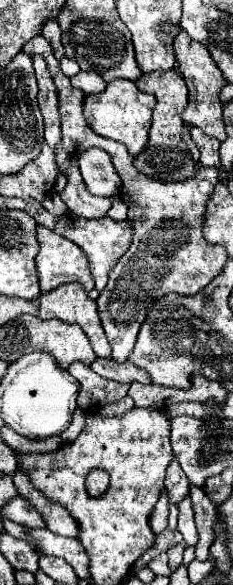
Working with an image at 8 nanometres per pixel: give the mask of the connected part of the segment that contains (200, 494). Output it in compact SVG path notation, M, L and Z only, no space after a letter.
M189 486L191 492L191 502L195 510L195 524L199 532L199 542L195 546L195 556L197 560L205 561L209 556L209 546L213 542L213 518L215 518L215 504L211 504L209 496L205 494L203 488L199 486Z

